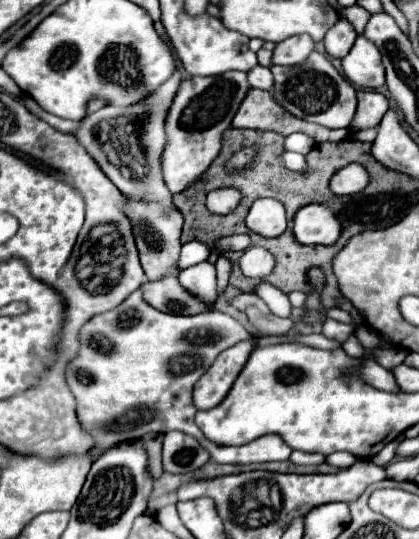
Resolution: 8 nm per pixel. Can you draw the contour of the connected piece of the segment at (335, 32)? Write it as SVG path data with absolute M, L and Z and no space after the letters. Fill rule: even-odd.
M340 18L324 36L324 46L326 46L326 52L334 58L342 58L348 54L348 50L352 48L356 40L356 32L352 28L352 24L346 20L346 18Z

